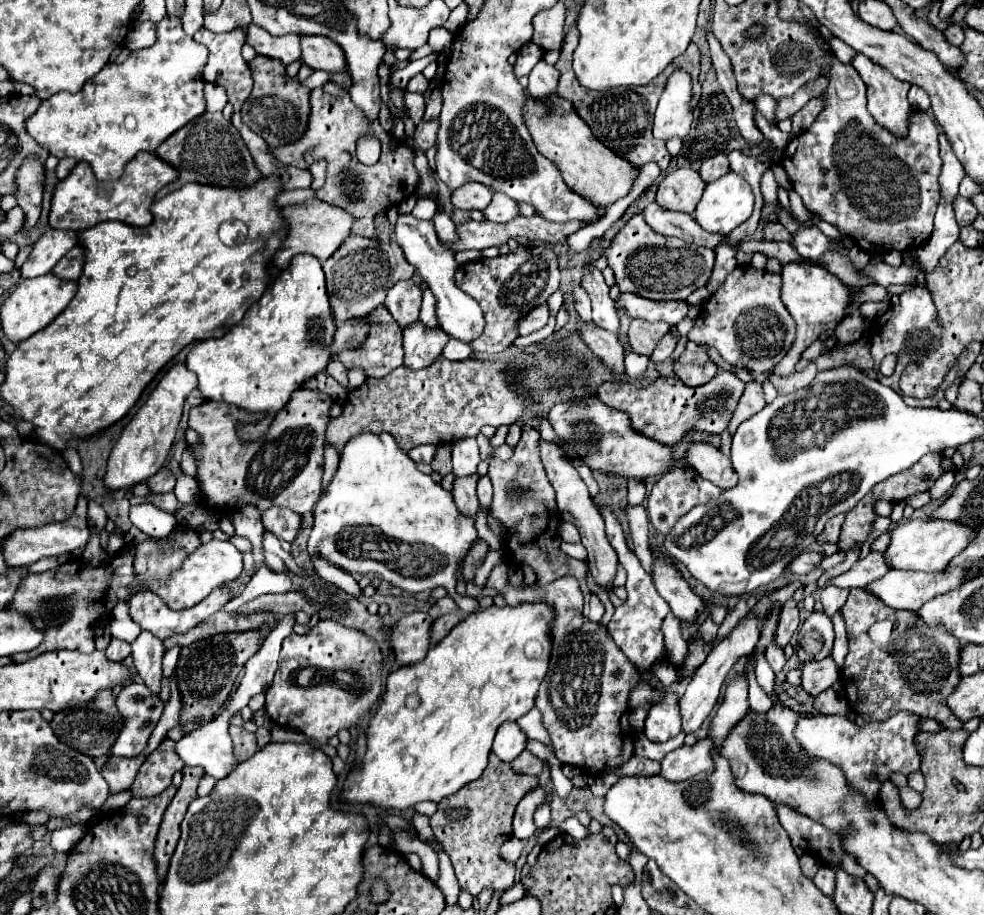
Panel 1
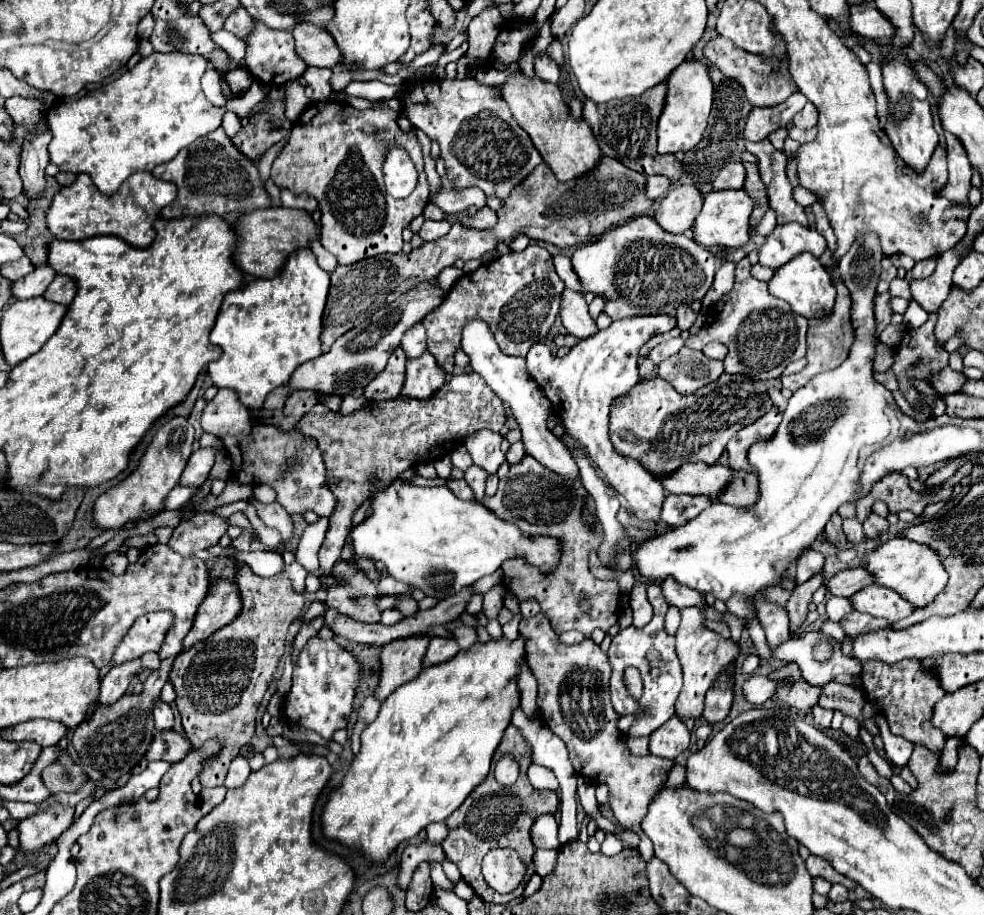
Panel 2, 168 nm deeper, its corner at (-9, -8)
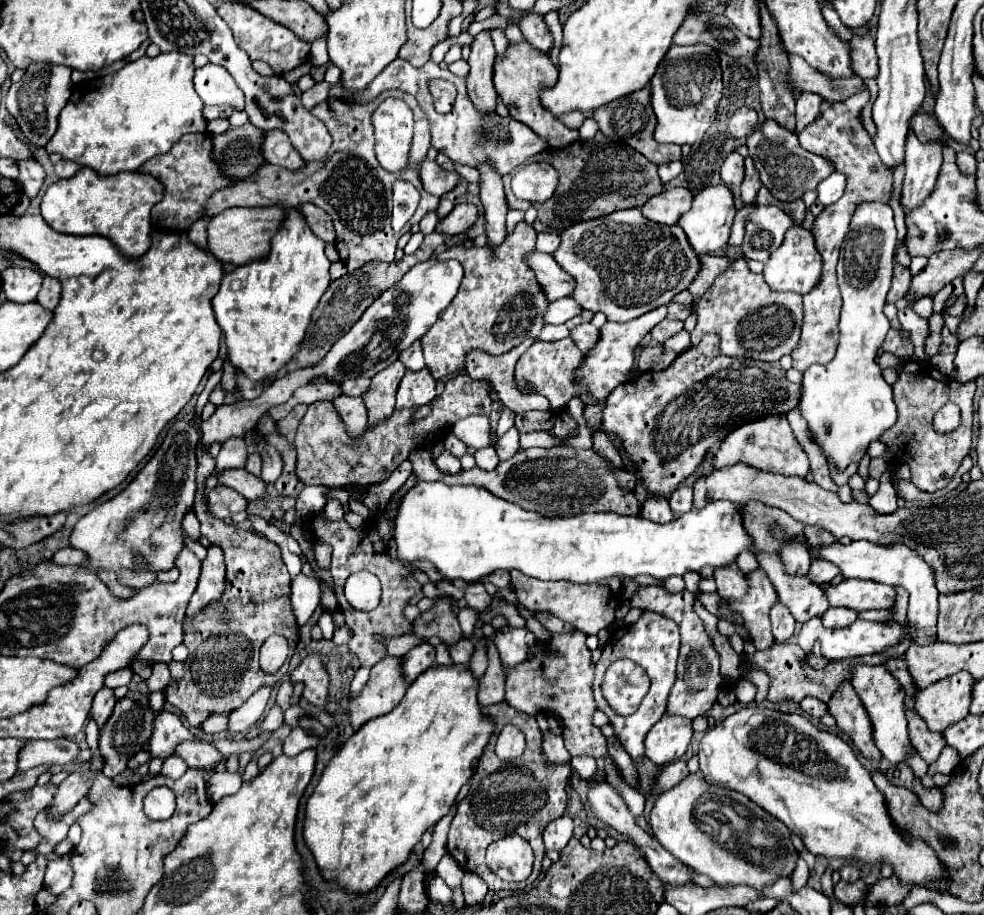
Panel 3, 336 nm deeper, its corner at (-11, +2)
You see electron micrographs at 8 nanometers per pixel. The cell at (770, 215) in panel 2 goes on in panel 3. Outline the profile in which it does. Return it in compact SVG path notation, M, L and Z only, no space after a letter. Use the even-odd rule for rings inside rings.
M747 205L747 207L743 207L737 215L735 215L735 221L733 221L733 227L731 227L731 237L729 237L729 243L727 245L731 245L731 247L737 247L737 245L741 245L741 241L743 241L743 233L745 233L745 217L749 215L753 211L753 205Z

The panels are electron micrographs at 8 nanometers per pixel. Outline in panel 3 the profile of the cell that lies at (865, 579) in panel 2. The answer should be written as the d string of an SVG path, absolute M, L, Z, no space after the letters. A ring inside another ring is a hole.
M815 559L815 561L811 561L811 567L809 567L809 571L807 571L809 581L815 583L815 585L831 583L835 575L839 575L839 569L837 569L837 567L831 567L831 563L827 563L825 559Z

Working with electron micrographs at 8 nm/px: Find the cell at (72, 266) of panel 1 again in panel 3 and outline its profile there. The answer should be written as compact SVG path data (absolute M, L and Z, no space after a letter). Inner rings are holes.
M45 277L41 291L37 295L37 303L43 305L47 311L55 311L55 307L59 305L59 297L61 297L61 285L57 283L57 279Z

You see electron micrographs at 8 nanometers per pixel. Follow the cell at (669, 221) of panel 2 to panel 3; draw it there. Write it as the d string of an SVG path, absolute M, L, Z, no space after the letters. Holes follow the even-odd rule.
M685 187L667 189L659 195L653 195L641 209L641 213L655 223L663 225L675 225L679 217L691 207L693 195Z

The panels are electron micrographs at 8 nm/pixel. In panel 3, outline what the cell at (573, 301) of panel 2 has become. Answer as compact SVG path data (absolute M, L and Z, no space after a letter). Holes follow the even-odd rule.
M533 251L525 255L525 261L529 269L533 269L537 283L549 301L571 295L571 287L575 285L575 281L565 271L561 271L561 267L555 263L551 255Z

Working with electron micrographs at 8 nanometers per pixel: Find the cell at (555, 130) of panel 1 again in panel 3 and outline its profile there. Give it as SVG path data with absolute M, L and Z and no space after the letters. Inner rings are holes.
M527 41L509 45L503 55L497 55L495 57L493 85L495 85L497 95L503 99L505 107L509 109L509 113L517 121L521 121L527 127L531 127L537 135L541 135L551 147L567 147L567 143L575 143L575 139L579 139L579 131L567 129L559 119L555 119L539 103L539 87L543 83L545 85L551 85L555 79L557 79L557 67L549 59L549 55L545 55L543 51L531 47Z

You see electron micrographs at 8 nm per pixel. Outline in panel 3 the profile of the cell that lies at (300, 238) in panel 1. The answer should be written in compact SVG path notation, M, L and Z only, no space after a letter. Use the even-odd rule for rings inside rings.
M235 207L225 209L223 213L215 215L207 225L207 251L215 255L221 263L249 263L253 259L261 259L267 255L267 249L271 249L271 237L283 223L285 213L279 207Z

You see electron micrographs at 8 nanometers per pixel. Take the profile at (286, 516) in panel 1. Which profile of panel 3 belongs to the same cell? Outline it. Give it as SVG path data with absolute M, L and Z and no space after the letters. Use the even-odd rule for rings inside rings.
M227 469L215 477L219 483L223 483L223 485L239 491L241 495L245 495L247 501L253 501L253 503L265 501L265 483L257 477L253 477L245 469Z

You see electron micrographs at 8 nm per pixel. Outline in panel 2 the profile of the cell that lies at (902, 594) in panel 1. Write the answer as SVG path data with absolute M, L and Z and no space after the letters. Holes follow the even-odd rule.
M869 585L851 597L855 611L869 613L873 617L883 617L887 621L899 621L913 613L913 605L903 599L897 591L883 585Z

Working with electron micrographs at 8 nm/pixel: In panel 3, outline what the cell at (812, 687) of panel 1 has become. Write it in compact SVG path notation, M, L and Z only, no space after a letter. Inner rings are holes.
M845 683L843 687L839 687L839 691L835 691L829 703L829 713L835 717L837 727L851 737L851 741L857 745L863 757L877 761L881 759L881 751L873 743L871 721L867 719L867 711L859 703L859 697L855 695L851 683Z

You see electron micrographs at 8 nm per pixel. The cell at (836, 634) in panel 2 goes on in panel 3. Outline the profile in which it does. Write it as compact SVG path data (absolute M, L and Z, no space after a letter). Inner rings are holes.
M815 617L807 623L803 623L799 635L797 635L797 645L805 651L811 653L813 645L819 643L821 645L821 655L829 661L837 661L837 659L849 659L849 657L861 657L861 655L871 655L875 651L883 651L887 647L895 647L899 645L899 641L903 639L903 633L907 633L911 637L909 625L899 625L899 623L877 623L877 621L863 621L857 619L851 627L845 629L827 629L823 627L821 619Z

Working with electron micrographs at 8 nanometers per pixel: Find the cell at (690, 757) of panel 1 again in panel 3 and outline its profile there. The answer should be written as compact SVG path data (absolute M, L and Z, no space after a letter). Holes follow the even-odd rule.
M761 707L739 709L703 735L697 757L709 785L719 785L749 797L763 811L783 821L791 833L797 833L805 849L813 855L845 859L855 857L867 863L887 861L893 865L895 875L901 879L901 883L913 883L917 887L929 887L943 877L943 865L923 841L915 839L911 845L907 845L895 831L887 815L881 791L875 787L871 775L857 761L853 749L837 735L817 729L801 715L787 715ZM743 715L751 715L745 725Z

